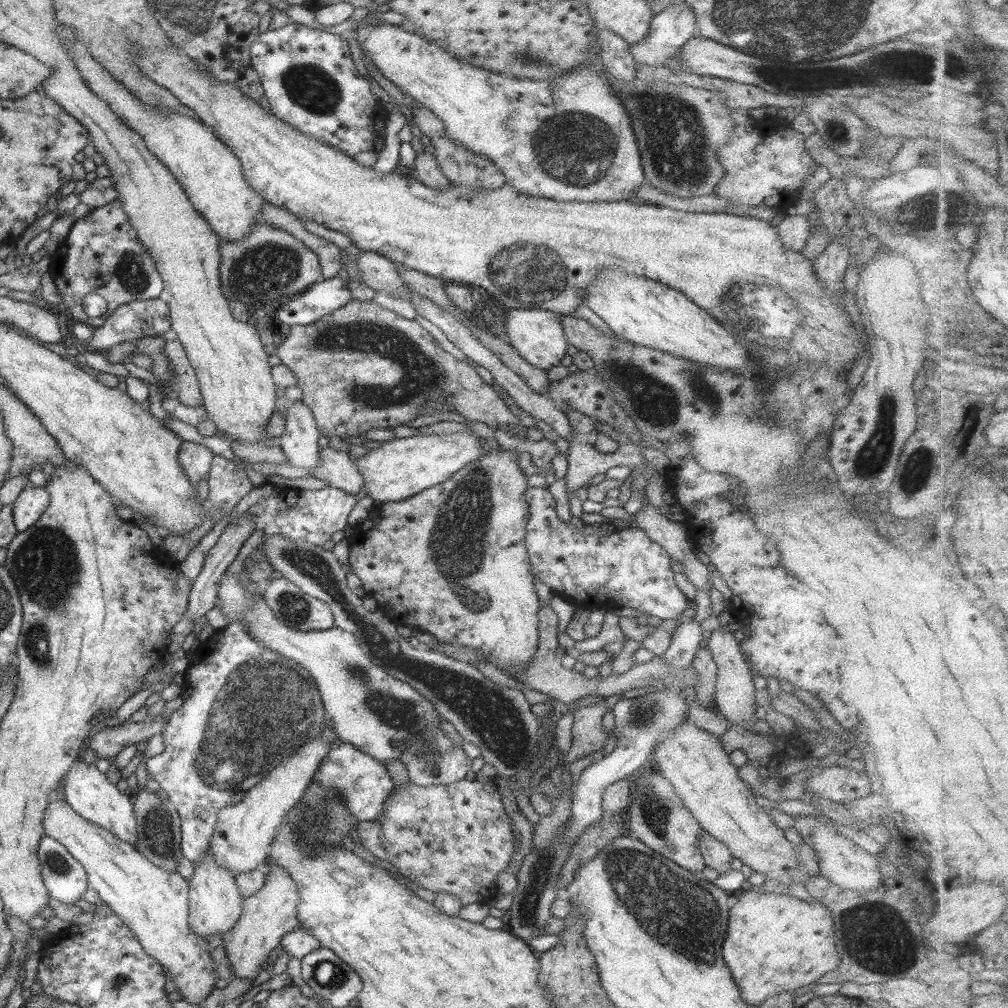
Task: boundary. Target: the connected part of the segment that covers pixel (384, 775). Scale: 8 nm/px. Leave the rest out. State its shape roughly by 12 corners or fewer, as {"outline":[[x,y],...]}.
{"outline":[[334,740],[310,784],[334,790],[360,821],[394,793],[384,764]]}

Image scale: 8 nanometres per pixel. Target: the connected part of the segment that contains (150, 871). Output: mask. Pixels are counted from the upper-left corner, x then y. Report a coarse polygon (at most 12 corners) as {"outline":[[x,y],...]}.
{"outline":[[52,792],[43,822],[188,1004],[222,982],[189,885]]}

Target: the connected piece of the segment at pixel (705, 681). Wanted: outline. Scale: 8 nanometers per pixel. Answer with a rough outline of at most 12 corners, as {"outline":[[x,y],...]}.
{"outline":[[698,647],[691,667],[699,674],[698,702],[714,707],[717,664]]}

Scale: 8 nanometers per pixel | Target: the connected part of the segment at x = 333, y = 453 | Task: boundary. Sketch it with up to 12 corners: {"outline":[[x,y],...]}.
{"outline":[[326,447],[310,476],[356,495],[364,484],[348,451]]}

